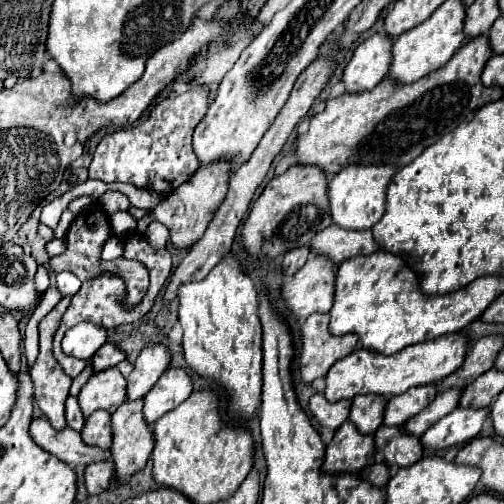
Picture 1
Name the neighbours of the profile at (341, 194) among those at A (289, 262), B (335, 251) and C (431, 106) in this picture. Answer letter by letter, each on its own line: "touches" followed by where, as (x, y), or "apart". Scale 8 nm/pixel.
A: apart
B: touches (349, 228)
C: touches (364, 164)

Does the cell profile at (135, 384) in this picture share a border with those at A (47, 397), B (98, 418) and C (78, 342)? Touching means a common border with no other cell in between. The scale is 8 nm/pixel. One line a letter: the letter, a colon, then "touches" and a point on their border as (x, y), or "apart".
A: apart
B: apart
C: apart

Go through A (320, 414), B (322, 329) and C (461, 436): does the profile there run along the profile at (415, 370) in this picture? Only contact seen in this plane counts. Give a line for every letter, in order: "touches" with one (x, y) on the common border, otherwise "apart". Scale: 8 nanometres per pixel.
A: touches (335, 400)
B: touches (339, 360)
C: apart

